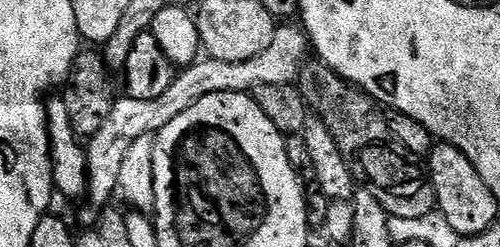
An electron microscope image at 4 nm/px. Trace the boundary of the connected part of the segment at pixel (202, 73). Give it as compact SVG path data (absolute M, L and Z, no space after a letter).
M282 24L275 29L272 44L252 60L229 62L202 56L190 66L179 69L172 80L172 88L168 88L168 92L164 92L164 96L156 100L119 97L112 112L108 112L108 120L100 124L100 132L93 134L85 143L88 164L86 192L90 206L84 207L78 214L79 220L83 222L81 225L86 228L93 227L98 221L99 213L111 205L110 197L115 197L118 188L120 164L124 152L128 152L128 148L132 148L132 143L140 140L140 136L157 135L158 131L164 128L164 124L172 124L172 120L176 120L180 112L188 112L188 108L204 100L204 96L224 92L244 94L253 92L256 87L264 84L288 86L297 83L311 54L312 47L310 39L306 37L305 29L298 24Z

